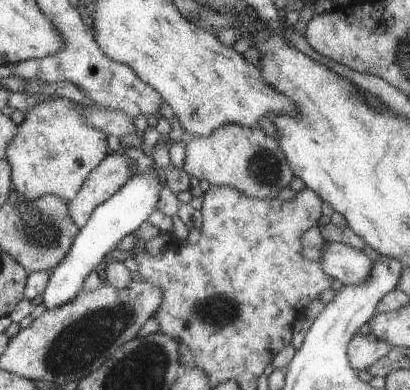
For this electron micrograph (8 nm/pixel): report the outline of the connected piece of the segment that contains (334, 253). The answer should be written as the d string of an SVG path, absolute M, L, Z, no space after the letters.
M330 242L324 246L321 257L322 269L331 278L340 280L343 285L362 283L370 274L373 261L362 250L343 243Z

